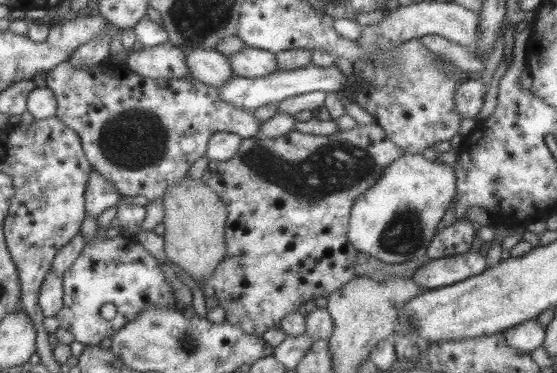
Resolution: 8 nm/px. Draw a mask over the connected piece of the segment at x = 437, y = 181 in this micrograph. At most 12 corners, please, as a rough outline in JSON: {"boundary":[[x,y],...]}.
{"boundary":[[403,152],[354,200],[347,240],[393,267],[427,259],[451,165]]}

